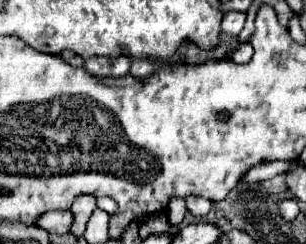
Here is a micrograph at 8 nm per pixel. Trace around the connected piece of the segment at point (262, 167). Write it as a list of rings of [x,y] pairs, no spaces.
[[[271,161],[271,163],[259,163],[255,165],[253,169],[247,171],[247,175],[244,176],[243,181],[248,184],[261,183],[262,181],[271,179],[279,173],[285,173],[289,169],[289,163],[285,161]]]

